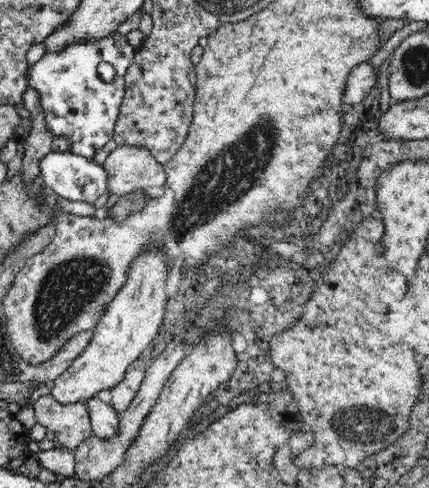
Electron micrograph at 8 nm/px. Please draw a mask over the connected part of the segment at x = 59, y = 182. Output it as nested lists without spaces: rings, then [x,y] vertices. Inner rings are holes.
[[[71,152],[48,153],[39,161],[39,173],[45,186],[51,187],[56,195],[70,199],[72,202],[87,201],[93,204],[101,195],[109,192],[109,176],[103,165]]]

